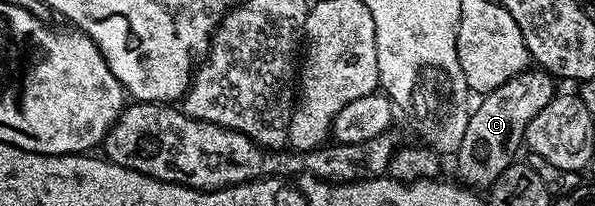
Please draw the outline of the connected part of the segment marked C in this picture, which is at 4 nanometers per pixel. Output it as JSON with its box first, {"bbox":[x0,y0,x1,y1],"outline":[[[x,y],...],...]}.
{"bbox":[455,69,555,189],"outline":[[[527,69],[499,89],[484,92],[481,104],[469,111],[467,133],[463,133],[463,145],[455,152],[457,175],[464,186],[470,189],[487,189],[514,162],[513,146],[522,142],[525,126],[555,97],[554,76],[540,69]]]}

